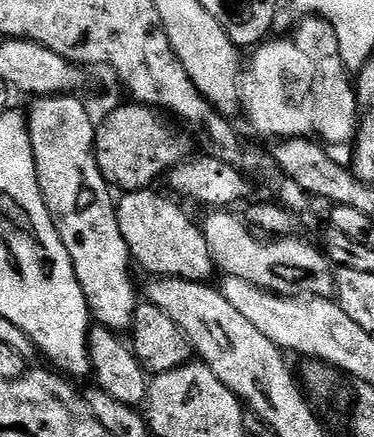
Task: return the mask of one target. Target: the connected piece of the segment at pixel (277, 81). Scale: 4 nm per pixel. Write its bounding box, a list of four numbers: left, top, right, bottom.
[240,16,358,146]

